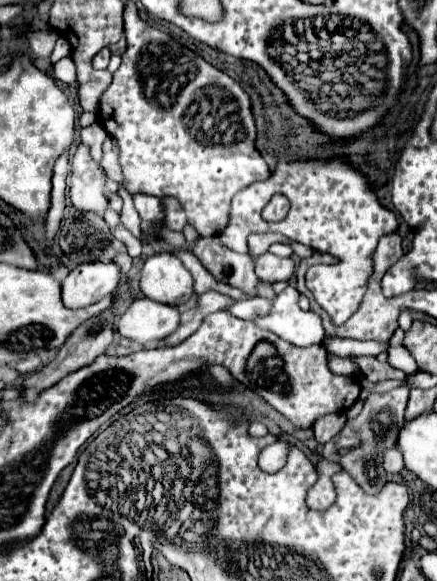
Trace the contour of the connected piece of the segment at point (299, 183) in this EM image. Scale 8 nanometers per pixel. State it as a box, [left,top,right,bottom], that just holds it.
[220,153,396,325]

